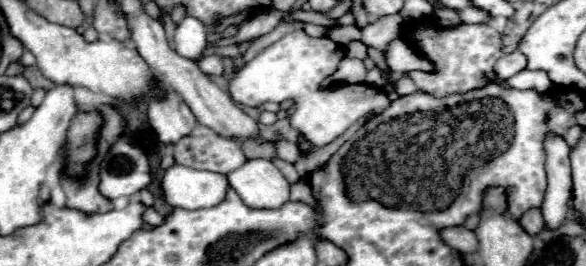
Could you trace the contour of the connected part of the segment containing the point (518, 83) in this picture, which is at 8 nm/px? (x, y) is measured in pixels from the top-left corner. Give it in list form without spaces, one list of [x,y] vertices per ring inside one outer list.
[[[522,70],[516,76],[506,80],[510,88],[518,88],[518,90],[536,90],[540,94],[546,92],[556,92],[560,90],[560,86],[556,82],[550,80],[548,72],[544,70]]]

